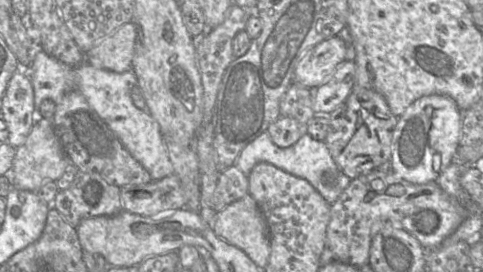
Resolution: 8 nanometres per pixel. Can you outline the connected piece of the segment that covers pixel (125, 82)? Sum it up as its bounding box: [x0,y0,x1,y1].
[23,49,174,181]

